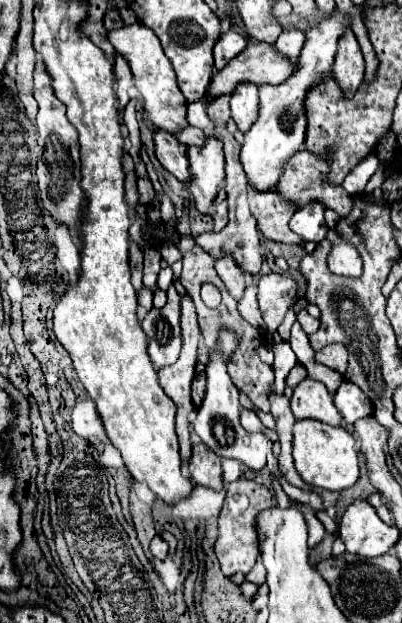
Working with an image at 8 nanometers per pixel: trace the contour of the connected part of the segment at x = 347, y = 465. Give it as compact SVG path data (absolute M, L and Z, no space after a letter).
M300 420L294 424L294 466L300 478L316 488L326 490L346 490L358 478L358 454L356 440L342 426L320 424L318 420Z

